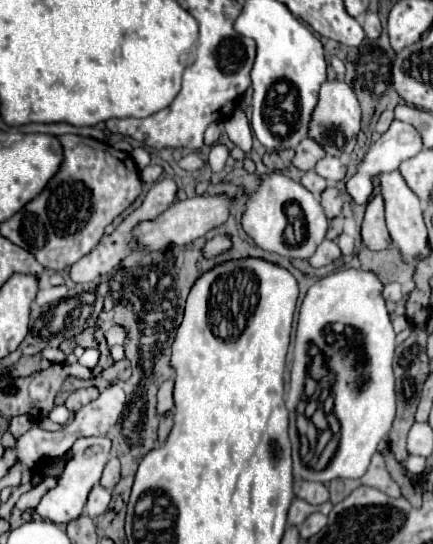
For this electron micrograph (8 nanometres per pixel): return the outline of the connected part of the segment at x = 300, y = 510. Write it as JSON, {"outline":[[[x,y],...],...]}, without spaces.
{"outline":[[[295,498],[293,504],[291,504],[291,508],[289,508],[287,524],[289,524],[289,526],[301,526],[301,522],[305,522],[305,518],[307,518],[309,514],[313,514],[313,512],[317,512],[317,510],[315,510],[311,504]]]}

